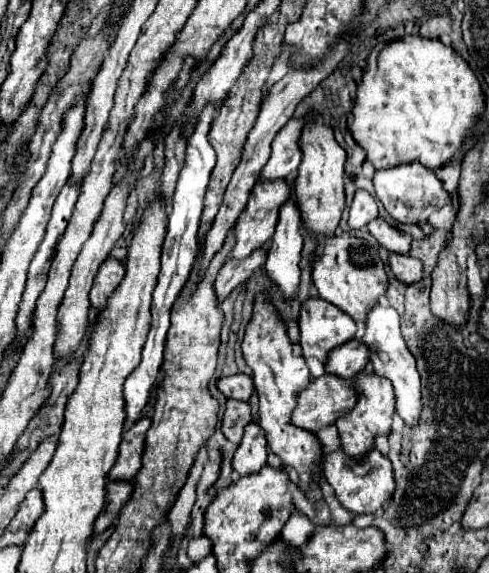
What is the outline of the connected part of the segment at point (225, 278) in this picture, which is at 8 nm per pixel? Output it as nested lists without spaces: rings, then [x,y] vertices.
[[[255,250],[251,256],[247,256],[245,260],[227,260],[225,266],[219,270],[217,280],[215,280],[215,296],[217,302],[223,302],[233,288],[237,288],[239,284],[247,282],[247,278],[265,264],[265,252],[263,250]]]

